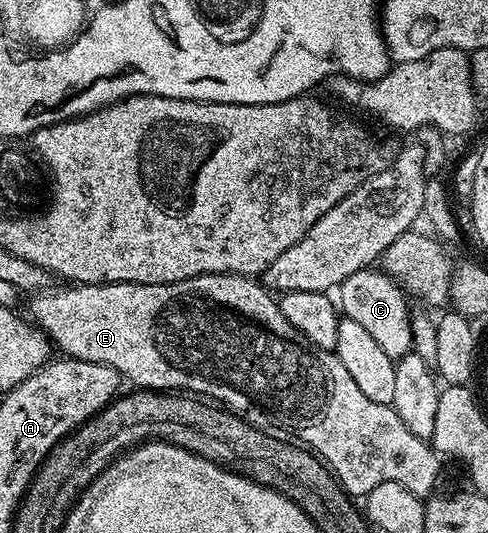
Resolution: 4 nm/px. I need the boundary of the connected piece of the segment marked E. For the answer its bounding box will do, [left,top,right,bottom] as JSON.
[29,273,439,499]

